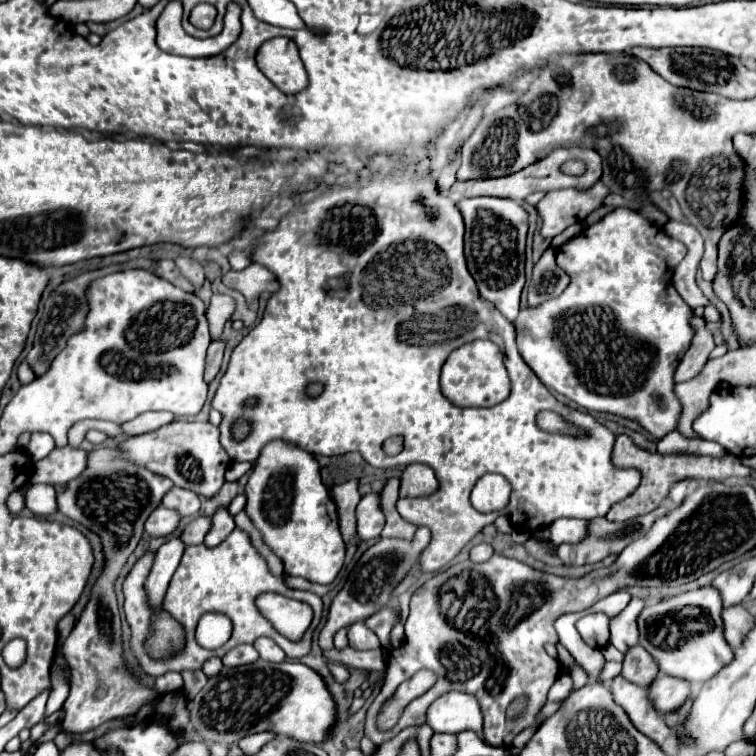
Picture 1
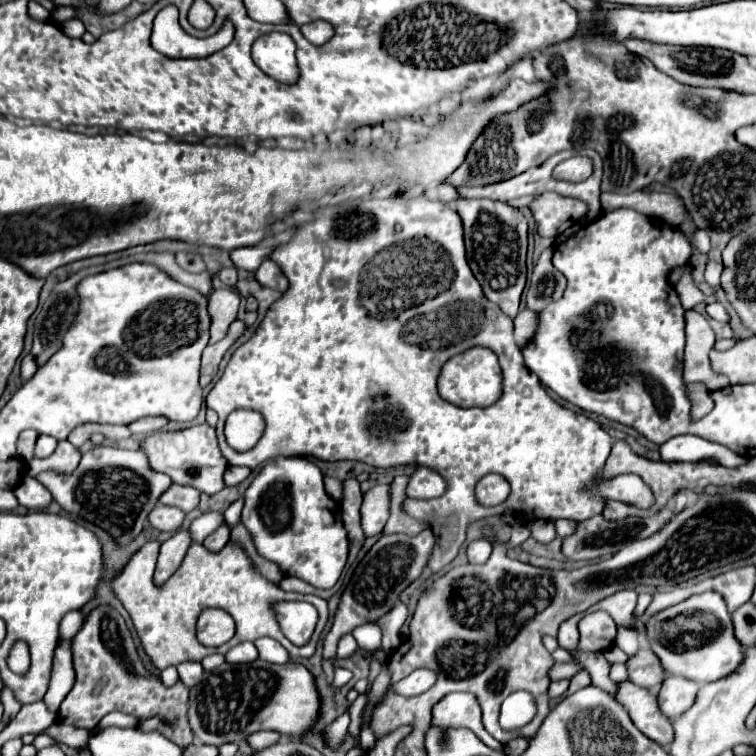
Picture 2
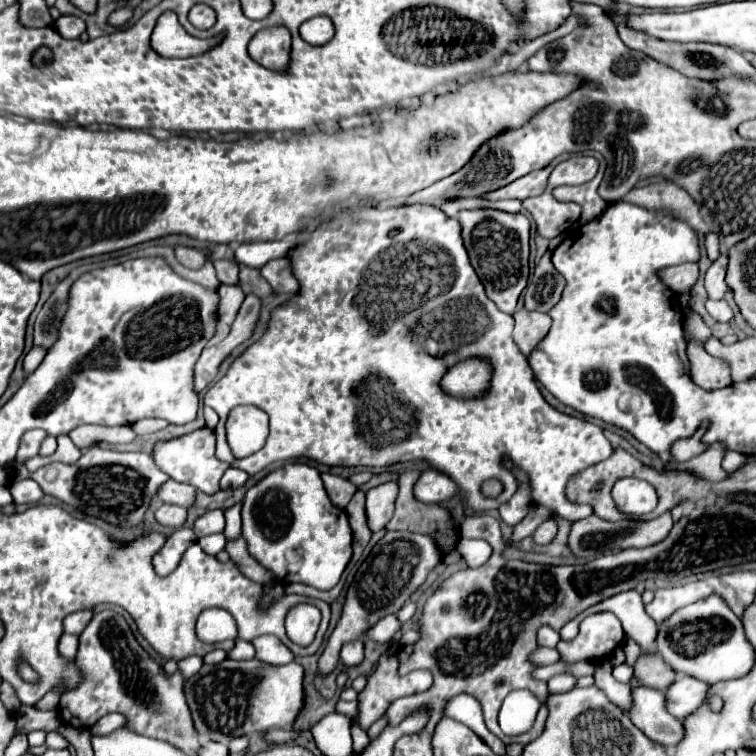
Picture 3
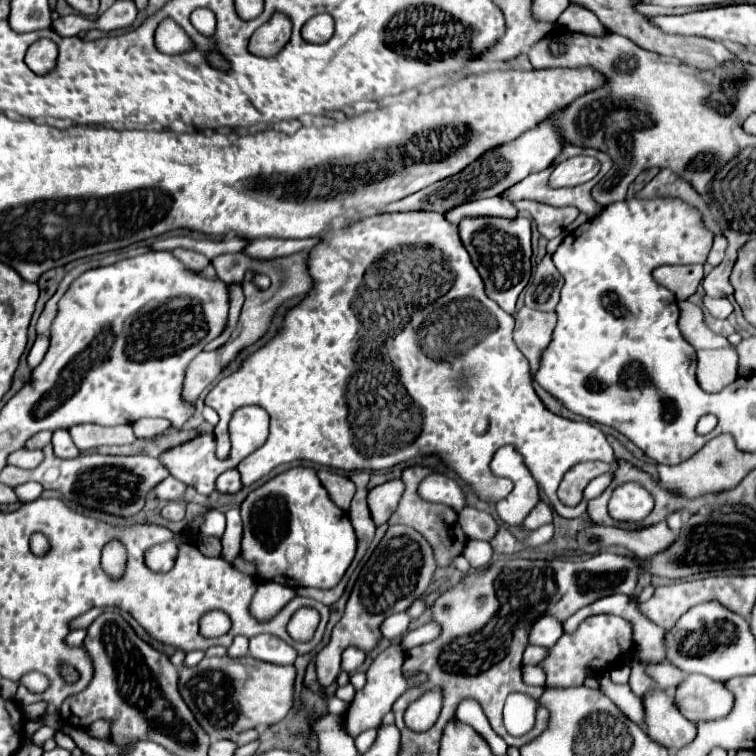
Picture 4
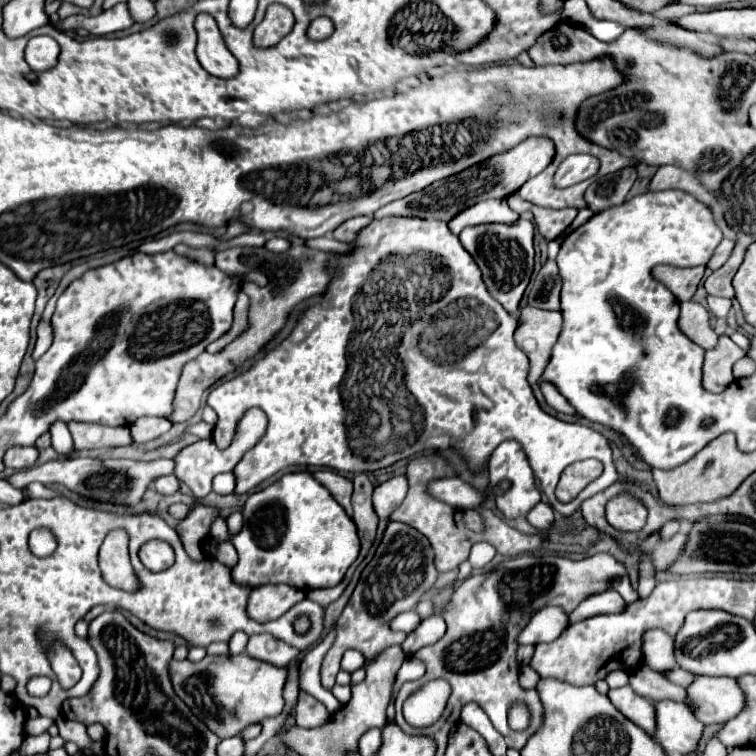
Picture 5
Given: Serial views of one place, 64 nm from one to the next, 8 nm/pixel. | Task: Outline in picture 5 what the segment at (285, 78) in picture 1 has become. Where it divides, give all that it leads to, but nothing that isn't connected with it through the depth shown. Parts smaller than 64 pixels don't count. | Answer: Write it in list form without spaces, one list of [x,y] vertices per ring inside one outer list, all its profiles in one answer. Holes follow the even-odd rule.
[[[272,4],[266,10],[264,20],[254,30],[254,44],[258,48],[269,48],[289,34],[294,26],[294,16],[288,8]]]

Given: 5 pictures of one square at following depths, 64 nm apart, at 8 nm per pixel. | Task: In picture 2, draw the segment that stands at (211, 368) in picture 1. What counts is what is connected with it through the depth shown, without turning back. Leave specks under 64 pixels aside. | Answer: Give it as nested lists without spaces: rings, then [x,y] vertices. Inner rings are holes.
[[[218,342],[218,344],[210,346],[212,350],[204,350],[204,354],[202,354],[202,370],[200,370],[202,386],[208,386],[212,382],[212,378],[216,376],[218,364],[220,364],[224,352],[226,352],[224,346],[226,346],[226,342]]]

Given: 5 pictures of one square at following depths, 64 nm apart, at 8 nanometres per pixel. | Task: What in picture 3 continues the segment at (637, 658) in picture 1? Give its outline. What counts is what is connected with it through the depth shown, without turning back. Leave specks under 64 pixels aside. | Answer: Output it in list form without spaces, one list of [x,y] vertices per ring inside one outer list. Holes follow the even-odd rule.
[[[642,652],[632,668],[634,676],[640,680],[642,686],[656,688],[660,692],[664,692],[676,678],[674,670],[670,670],[668,664],[656,652]]]

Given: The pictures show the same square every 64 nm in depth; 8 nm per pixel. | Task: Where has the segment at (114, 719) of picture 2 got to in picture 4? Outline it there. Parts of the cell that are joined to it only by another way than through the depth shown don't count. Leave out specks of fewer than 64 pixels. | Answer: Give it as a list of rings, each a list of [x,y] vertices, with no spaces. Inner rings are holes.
[[[98,720],[88,728],[88,734],[94,738],[110,738],[110,730],[112,730],[112,722],[108,720]]]

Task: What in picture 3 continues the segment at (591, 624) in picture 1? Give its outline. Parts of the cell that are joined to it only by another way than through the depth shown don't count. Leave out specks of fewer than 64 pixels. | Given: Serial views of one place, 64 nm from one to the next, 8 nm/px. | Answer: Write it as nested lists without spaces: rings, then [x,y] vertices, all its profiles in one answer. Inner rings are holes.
[[[610,612],[590,614],[580,622],[580,634],[572,642],[558,642],[558,652],[564,662],[602,660],[624,640],[624,630],[618,618]]]

